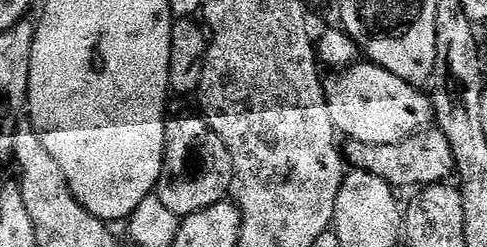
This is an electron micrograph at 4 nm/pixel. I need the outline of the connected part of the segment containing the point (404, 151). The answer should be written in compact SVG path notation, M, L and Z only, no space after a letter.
M436 128L426 129L411 138L404 138L395 144L363 144L362 142L349 142L343 150L354 171L370 174L373 178L383 180L387 185L400 188L400 186L436 186L452 179L455 174L451 144L447 144L447 136Z

